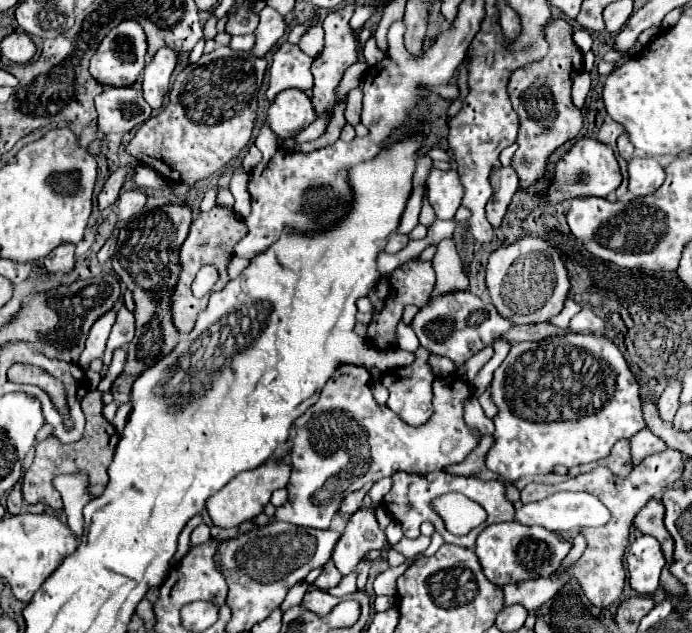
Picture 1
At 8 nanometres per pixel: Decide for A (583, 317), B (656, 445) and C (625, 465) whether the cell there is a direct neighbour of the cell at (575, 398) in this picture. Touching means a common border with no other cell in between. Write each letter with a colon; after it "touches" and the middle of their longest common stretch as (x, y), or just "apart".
A: touches (586, 331)
B: touches (638, 431)
C: touches (612, 448)

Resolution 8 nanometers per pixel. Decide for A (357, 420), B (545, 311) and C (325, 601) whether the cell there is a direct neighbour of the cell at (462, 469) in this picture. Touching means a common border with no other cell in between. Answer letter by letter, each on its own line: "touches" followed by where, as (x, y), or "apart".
A: touches (466, 456)
B: apart
C: apart

